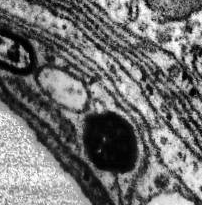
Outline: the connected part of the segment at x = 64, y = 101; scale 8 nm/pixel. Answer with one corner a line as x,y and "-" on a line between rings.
45,65
35,71
39,87
61,107
73,109
73,111
83,111
87,107
89,93
77,77
71,73
57,69
53,65

